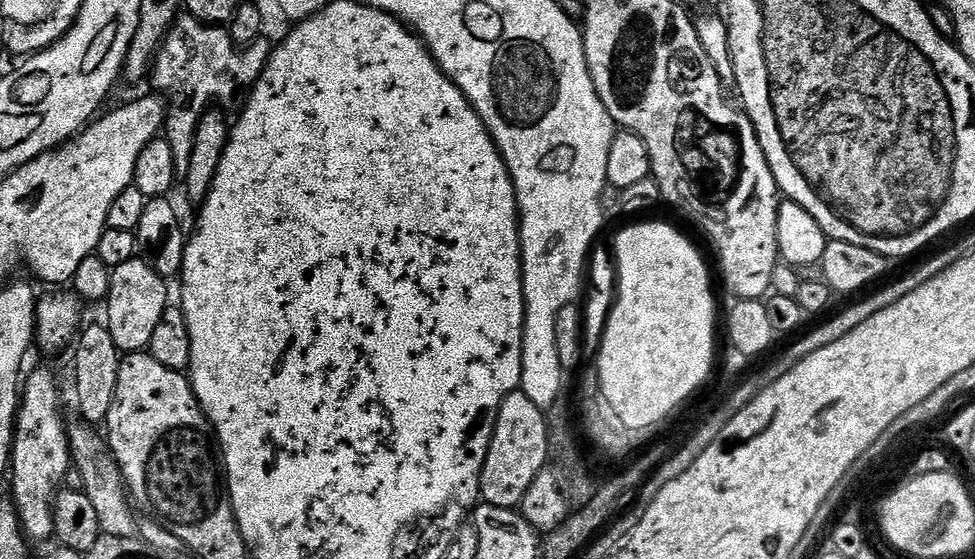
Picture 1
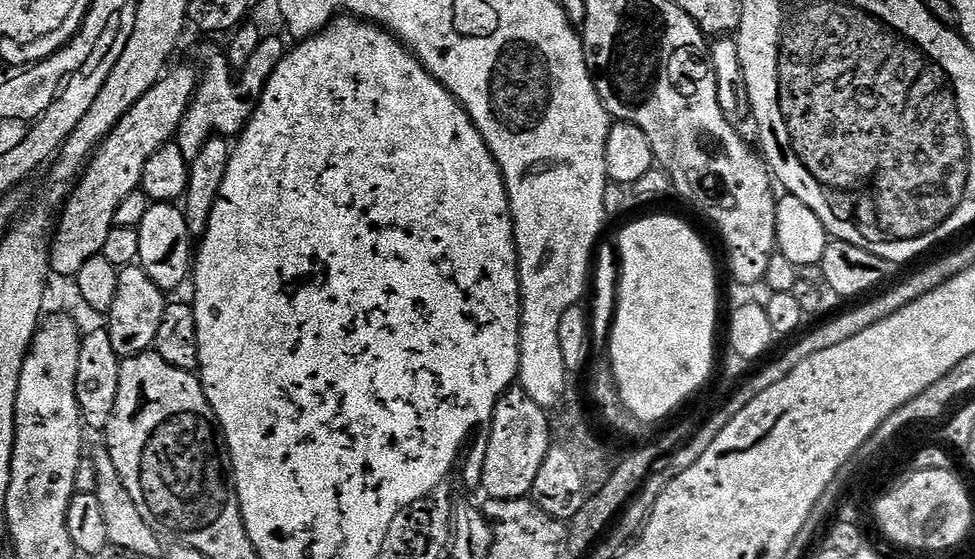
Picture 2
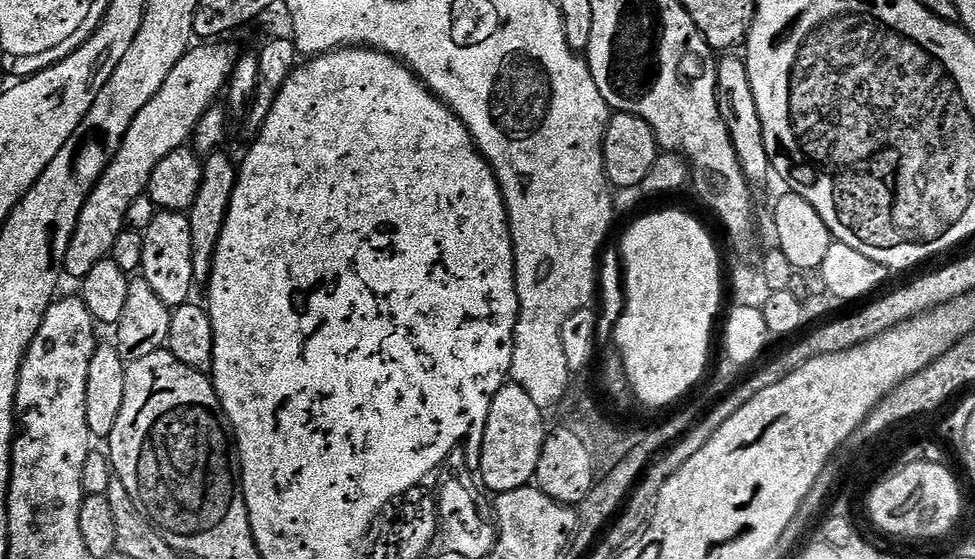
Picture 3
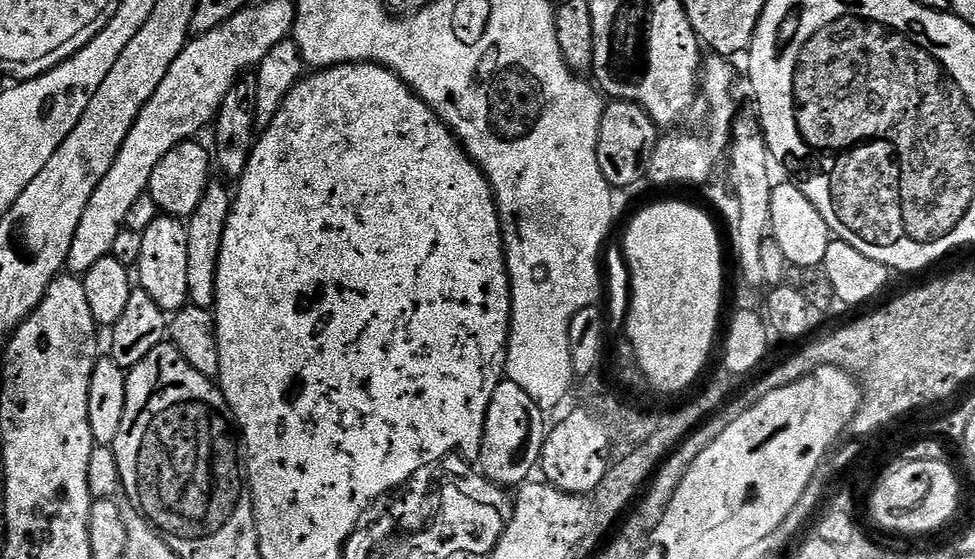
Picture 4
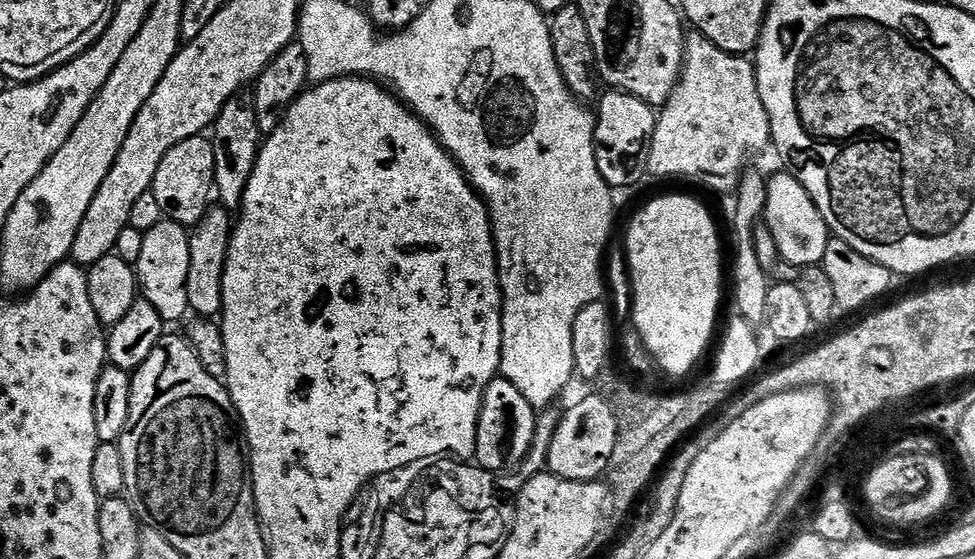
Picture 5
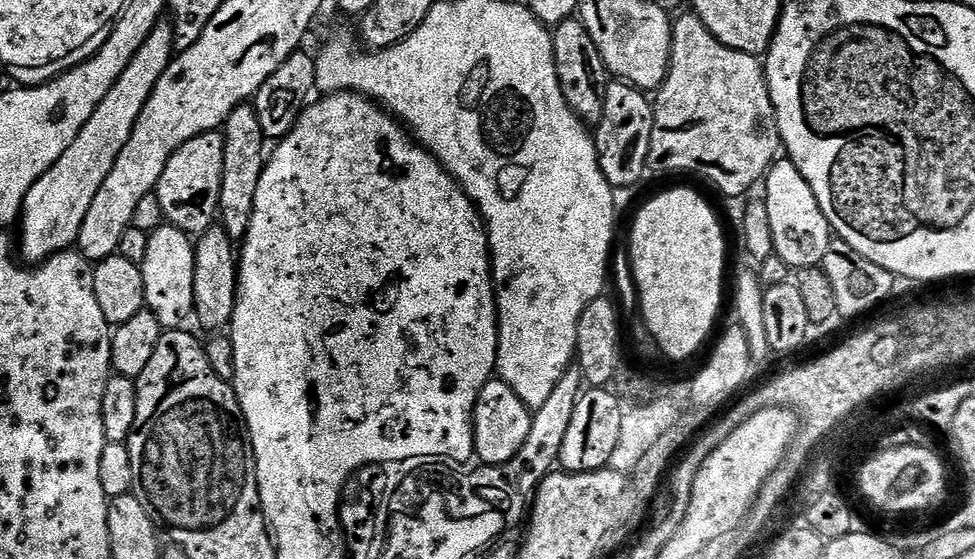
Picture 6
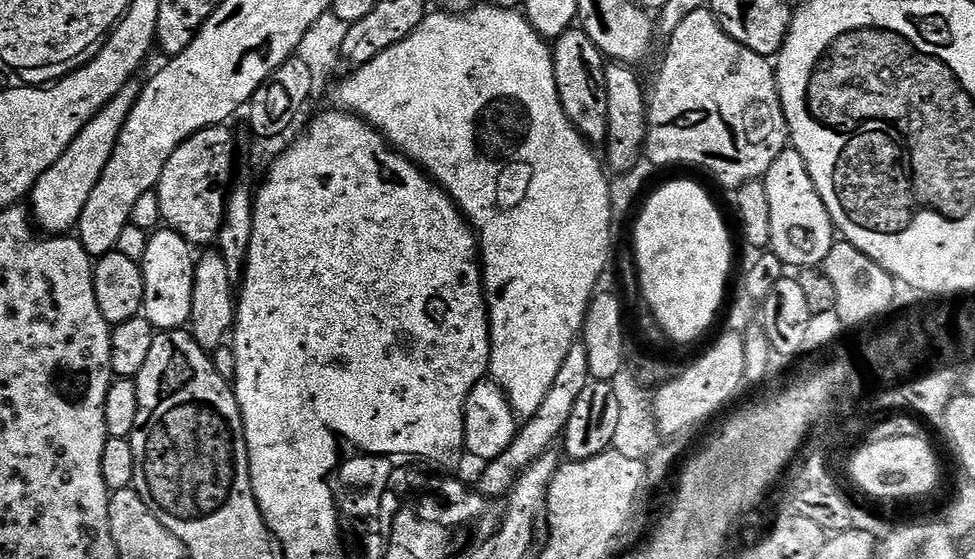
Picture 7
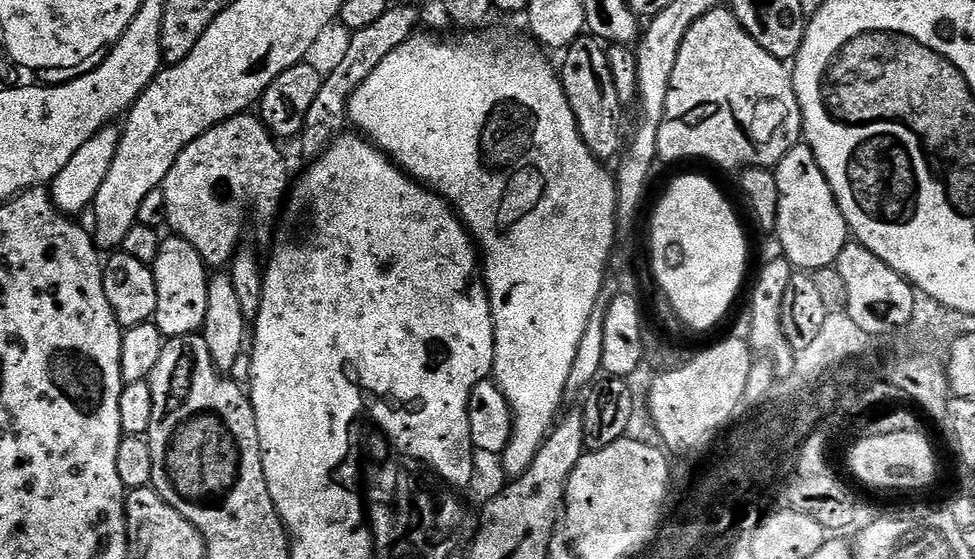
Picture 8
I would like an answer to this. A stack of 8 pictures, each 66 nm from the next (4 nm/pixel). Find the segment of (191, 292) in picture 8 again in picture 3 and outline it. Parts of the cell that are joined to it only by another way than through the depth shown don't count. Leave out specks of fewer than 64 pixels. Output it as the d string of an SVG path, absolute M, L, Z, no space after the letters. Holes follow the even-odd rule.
M157 211L148 228L143 229L144 245L142 246L142 278L162 298L169 310L189 303L188 296L194 289L194 262L190 246L190 222L183 212Z

